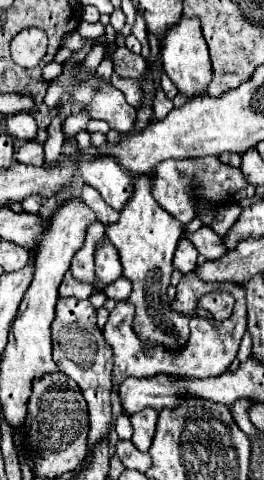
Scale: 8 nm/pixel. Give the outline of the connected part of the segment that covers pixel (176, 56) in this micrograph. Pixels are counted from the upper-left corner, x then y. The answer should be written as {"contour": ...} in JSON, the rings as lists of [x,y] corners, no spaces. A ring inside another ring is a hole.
{"contour":[[[182,18],[176,28],[168,30],[168,34],[162,40],[162,68],[170,76],[170,80],[176,84],[178,92],[186,98],[194,98],[206,92],[208,84],[212,82],[212,64],[208,56],[208,46],[204,42],[200,22],[198,20],[186,20]]]}

